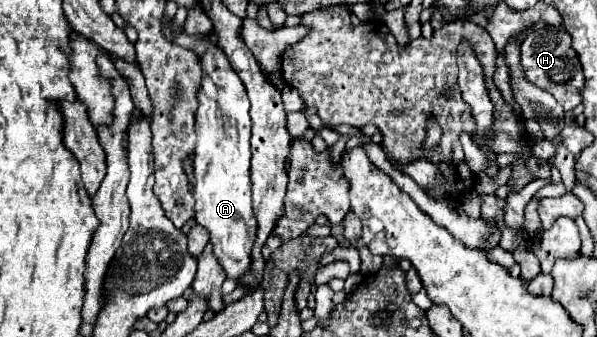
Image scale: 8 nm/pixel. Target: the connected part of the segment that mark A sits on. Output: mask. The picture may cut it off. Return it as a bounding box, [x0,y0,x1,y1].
[194,47,256,279]

